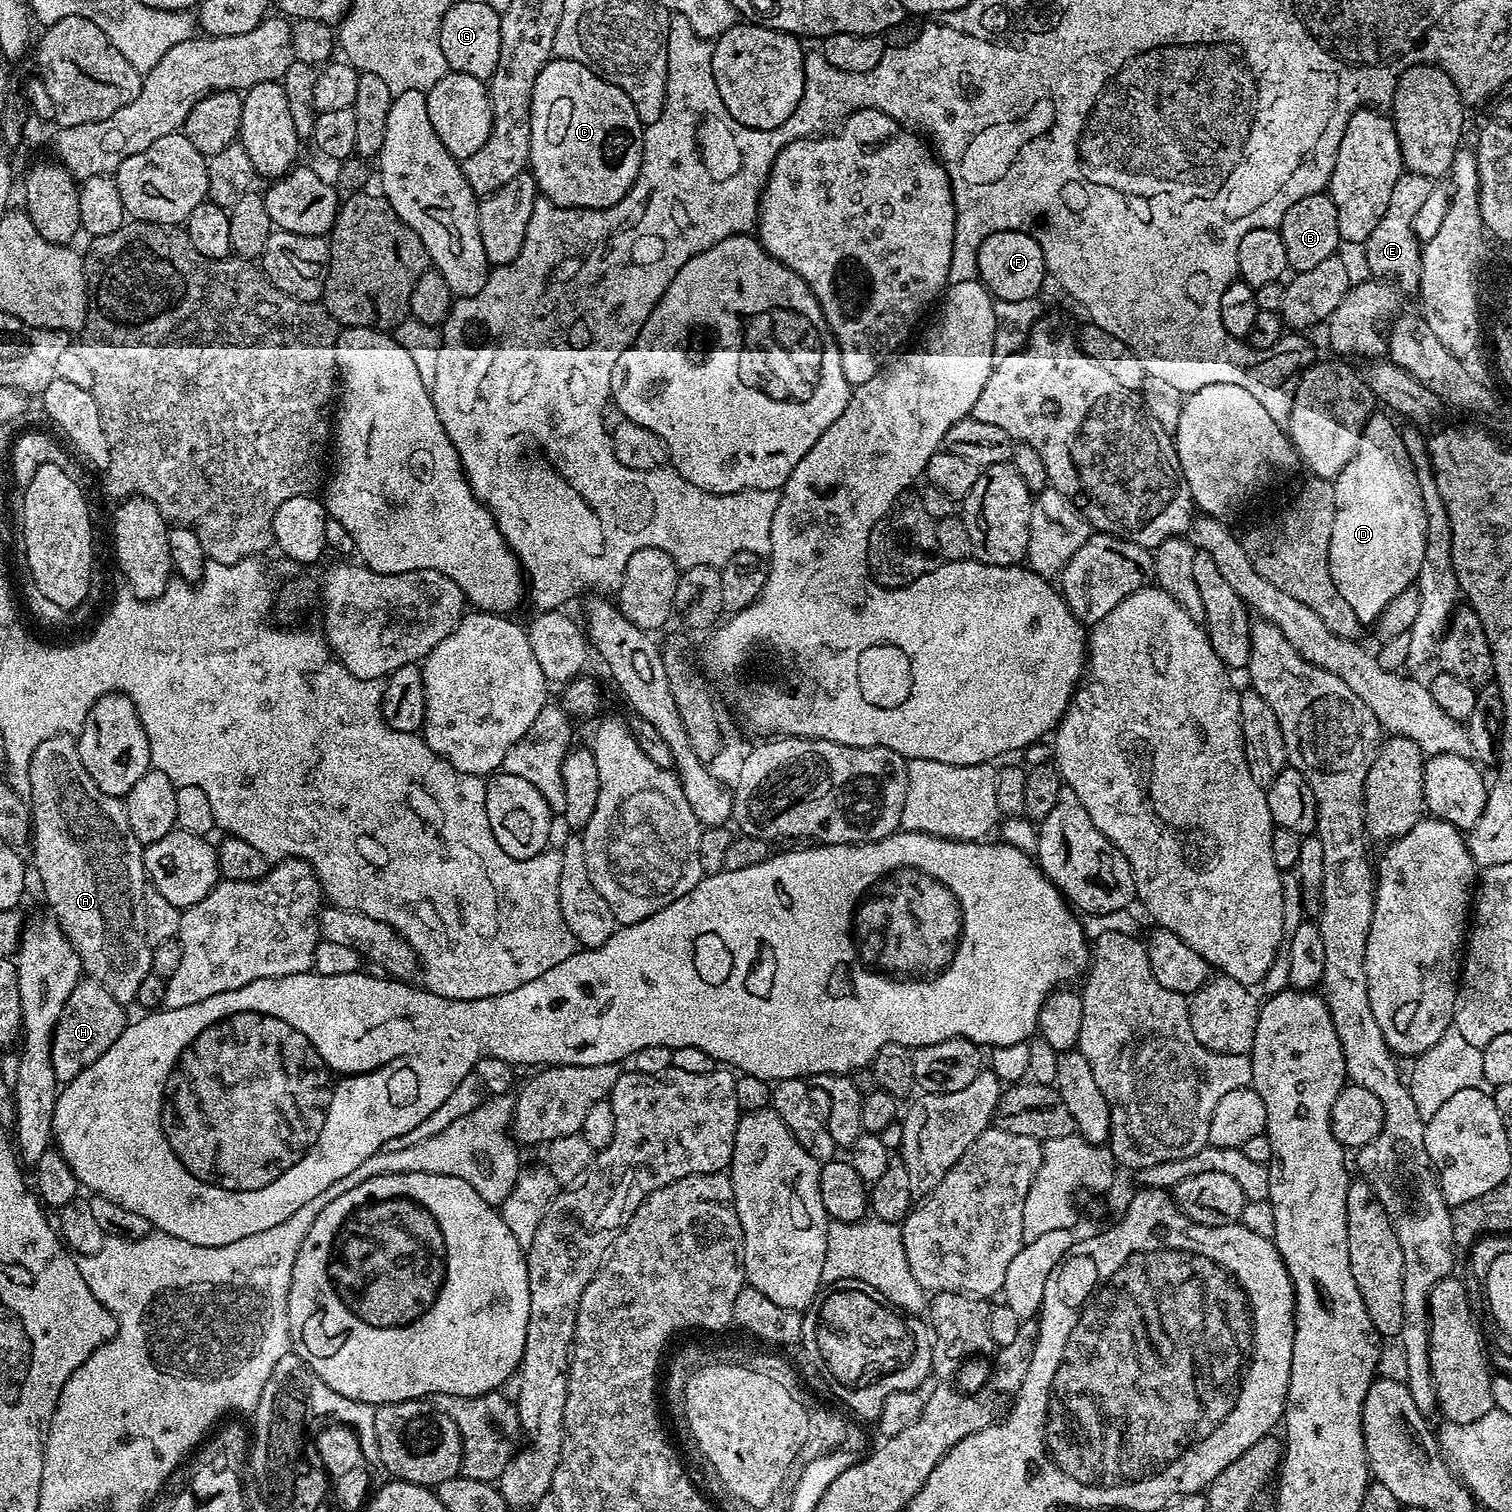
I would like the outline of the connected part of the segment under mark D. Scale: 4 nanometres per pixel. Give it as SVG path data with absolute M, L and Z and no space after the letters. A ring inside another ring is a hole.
M1373 414L1366 422L1356 447L1354 458L1346 462L1346 466L1335 478L1334 498L1336 513L1334 514L1334 530L1330 534L1330 578L1334 578L1334 586L1338 586L1338 594L1346 598L1346 603L1354 609L1354 614L1365 626L1375 625L1376 619L1390 606L1390 602L1402 590L1413 587L1422 556L1426 551L1427 518L1422 502L1421 487L1418 476L1411 464L1410 455L1403 446L1403 434L1391 420L1391 415Z

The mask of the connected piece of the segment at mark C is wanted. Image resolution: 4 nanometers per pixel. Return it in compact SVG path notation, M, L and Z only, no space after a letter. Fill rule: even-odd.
M559 58L549 60L547 66L538 74L538 82L534 82L532 109L530 110L530 158L528 163L532 176L536 180L536 187L542 193L543 199L552 200L560 208L609 208L614 206L632 189L632 183L640 173L645 127L634 110L634 102L630 102L628 95L619 86L611 84L603 76L599 76L598 73L590 71L586 66L573 60Z

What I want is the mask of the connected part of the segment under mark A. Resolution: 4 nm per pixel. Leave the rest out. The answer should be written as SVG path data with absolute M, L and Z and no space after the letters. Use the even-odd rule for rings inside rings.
M71 735L51 736L42 741L38 750L34 750L34 754L30 758L26 779L28 779L29 792L27 792L27 795L30 797L30 807L32 809L32 831L30 833L32 860L36 863L36 872L40 875L40 884L44 887L44 896L48 899L49 906L52 907L51 915L60 924L65 935L68 936L68 940L77 952L78 958L81 959L83 971L91 979L98 981L121 1006L128 1006L128 1003L131 1005L138 994L138 986L142 986L142 978L148 976L148 973L152 971L152 948L146 938L146 926L142 914L146 887L145 845L140 844L138 838L134 838L134 830L130 830L130 822L126 818L123 799L110 794L102 794L102 790L98 790L94 778L90 778L90 774L86 774L86 766L82 766L82 758L76 749L76 740Z

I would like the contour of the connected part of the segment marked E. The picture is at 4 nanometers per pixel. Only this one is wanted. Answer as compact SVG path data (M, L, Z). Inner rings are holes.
M1407 170L1400 173L1398 182L1394 182L1394 191L1390 194L1390 206L1386 206L1386 214L1382 214L1382 222L1374 226L1370 238L1364 241L1362 251L1364 260L1373 277L1379 278L1393 286L1401 293L1419 293L1422 278L1422 241L1416 236L1414 218L1418 210L1422 210L1426 198L1430 198L1430 190L1434 184L1429 177L1414 174Z

